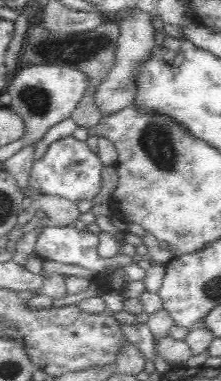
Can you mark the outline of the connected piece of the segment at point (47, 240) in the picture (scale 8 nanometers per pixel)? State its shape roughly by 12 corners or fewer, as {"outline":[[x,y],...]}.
{"outline":[[46,226],[34,254],[84,270],[107,291],[116,268],[125,285],[145,271],[123,252],[103,259],[98,234]]}

